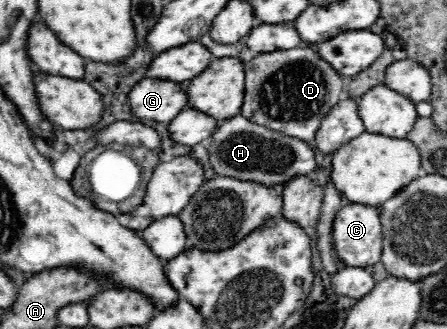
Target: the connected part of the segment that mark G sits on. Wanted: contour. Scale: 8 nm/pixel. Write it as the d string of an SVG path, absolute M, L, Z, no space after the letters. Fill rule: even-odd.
M140 79L126 97L130 112L144 124L169 123L186 108L183 83Z

